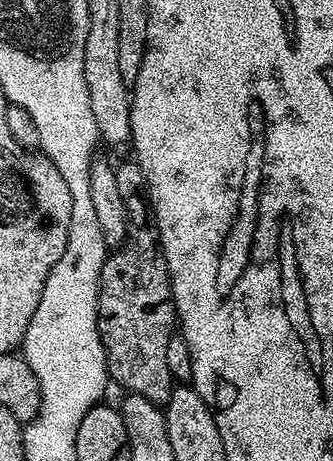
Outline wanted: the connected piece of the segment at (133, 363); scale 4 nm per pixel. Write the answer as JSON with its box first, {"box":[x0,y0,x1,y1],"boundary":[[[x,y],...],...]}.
{"box":[95,232,177,405],"boundary":[[[129,232],[125,243],[106,255],[101,271],[101,287],[97,289],[95,331],[101,339],[98,340],[100,347],[105,349],[110,381],[125,388],[126,393],[143,394],[143,398],[165,405],[175,387],[171,370],[167,370],[167,342],[175,334],[176,324],[177,307],[165,260],[157,260],[157,256],[153,256],[153,248],[149,248],[149,236],[145,236],[145,232]]]}

